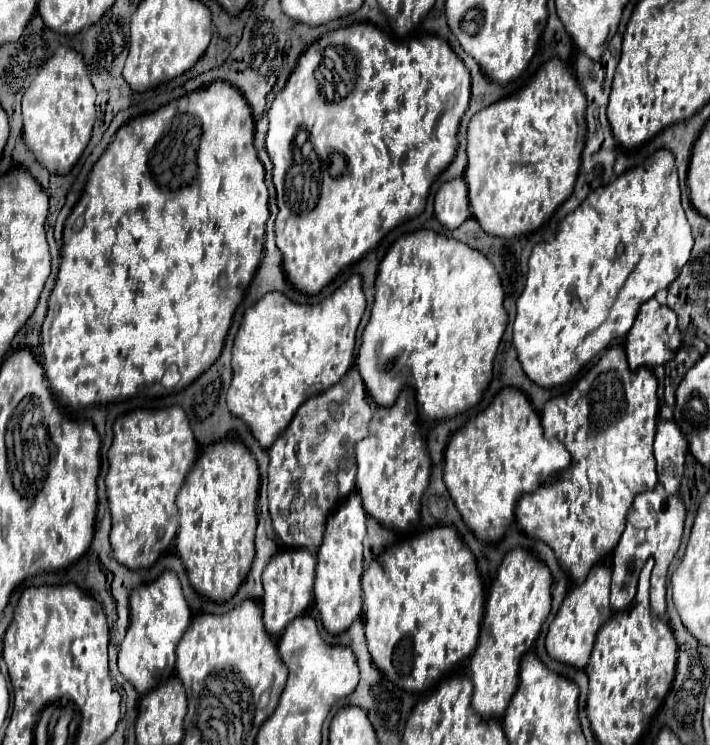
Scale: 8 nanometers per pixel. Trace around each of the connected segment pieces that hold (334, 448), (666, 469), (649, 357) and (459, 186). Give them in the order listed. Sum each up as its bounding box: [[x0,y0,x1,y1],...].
[[269,367,371,553],[655,417,687,493],[625,299,683,369],[435,177,471,229]]

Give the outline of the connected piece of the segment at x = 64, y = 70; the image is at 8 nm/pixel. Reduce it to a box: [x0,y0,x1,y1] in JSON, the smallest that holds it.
[23,47,95,175]

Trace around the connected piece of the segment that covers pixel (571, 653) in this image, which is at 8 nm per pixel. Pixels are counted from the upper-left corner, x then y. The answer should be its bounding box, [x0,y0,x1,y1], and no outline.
[545,565,611,667]

